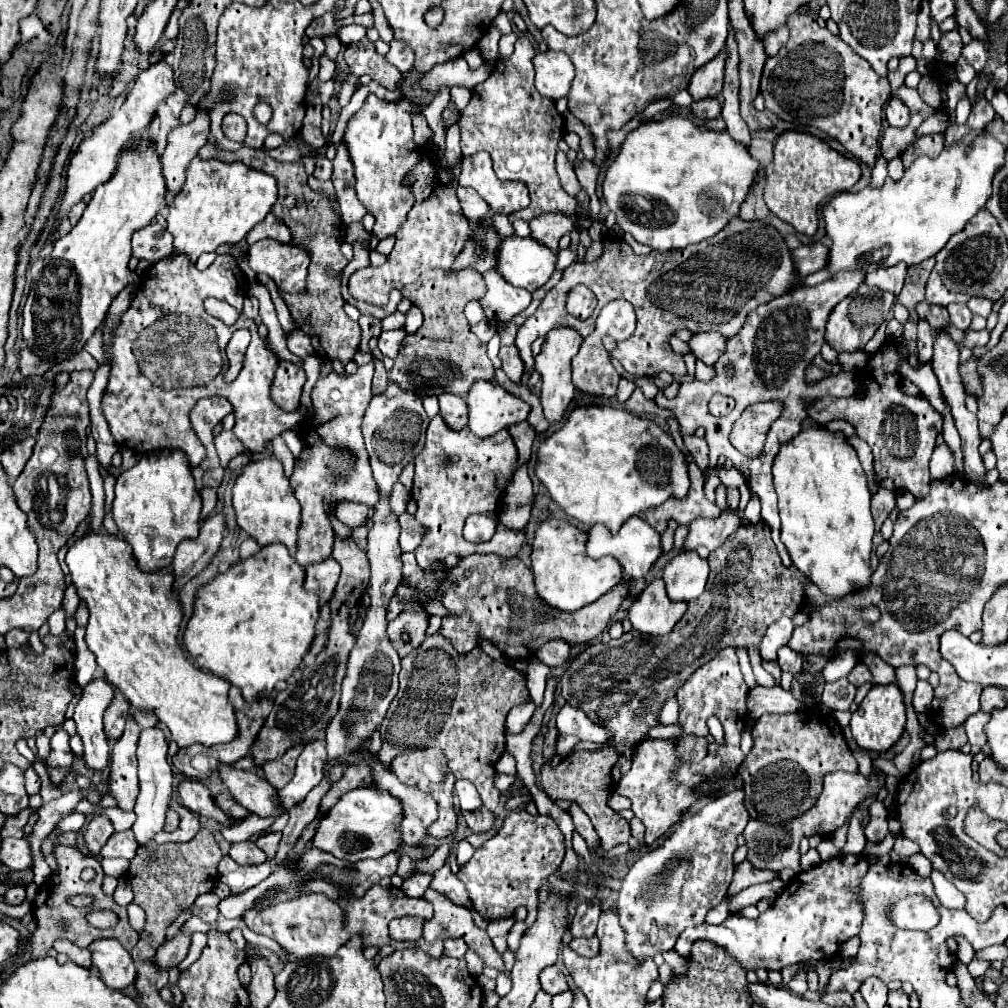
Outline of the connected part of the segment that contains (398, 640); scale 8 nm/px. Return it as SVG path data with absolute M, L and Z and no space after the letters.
M402 612L394 622L388 624L390 642L396 648L396 652L402 656L410 654L420 646L426 638L428 628L428 614L422 612Z

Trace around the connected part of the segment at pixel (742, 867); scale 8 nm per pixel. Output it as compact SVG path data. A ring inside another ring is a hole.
M744 860L744 862L740 862L740 864L736 866L736 870L734 870L734 878L732 878L730 886L728 886L728 896L738 894L740 890L744 890L744 888L748 888L748 886L752 886L752 884L770 882L770 880L774 880L774 878L778 878L778 872L754 868L750 862Z

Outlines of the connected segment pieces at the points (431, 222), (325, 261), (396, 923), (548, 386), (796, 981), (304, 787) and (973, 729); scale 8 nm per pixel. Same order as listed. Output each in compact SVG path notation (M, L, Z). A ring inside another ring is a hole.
M456 186L436 190L426 202L414 204L410 214L406 216L404 224L396 232L396 242L392 252L390 252L390 256L388 256L388 262L384 262L382 266L376 266L376 268L374 266L366 266L366 268L356 270L352 274L352 278L350 278L350 282L348 282L348 288L350 288L352 294L354 294L354 278L376 278L378 284L382 284L378 288L368 288L368 292L376 292L376 290L384 292L384 288L388 288L388 290L390 288L398 288L404 294L414 294L414 302L411 303L420 308L424 321L416 333L407 334L406 340L402 342L402 348L400 348L400 352L398 352L398 356L394 360L394 366L390 370L390 380L394 384L398 384L402 390L412 390L420 398L426 398L426 392L432 394L432 396L440 396L440 394L446 394L446 392L456 394L456 396L466 396L476 380L492 380L494 372L496 372L496 368L492 366L492 362L490 362L490 358L486 354L486 344L482 344L468 330L468 320L464 316L466 302L472 300L472 298L480 300L486 294L484 278L478 272L474 272L474 270L462 270L462 272L452 274L452 276L446 274L448 268L452 266L456 254L464 248L470 232L472 232L472 226L462 214L460 202L456 198ZM400 278L418 278L418 280L414 280L416 284L412 280L408 280L402 286Z
M242 146L236 152L238 160L246 162L252 168L260 168L268 174L272 174L278 180L278 206L272 208L272 212L290 228L292 246L302 246L306 254L310 256L308 266L308 280L306 280L306 298L294 298L292 294L282 294L296 326L310 336L314 354L322 360L342 360L348 364L354 354L358 352L360 344L360 326L358 322L352 322L344 312L344 300L340 294L340 272L346 268L348 260L342 256L342 228L338 222L338 216L332 212L326 198L316 194L308 186L308 176L304 170L302 160L282 164L262 150L254 150L248 146Z
M405 916L392 920L389 931L394 940L418 940L422 936L422 922L417 917Z
M558 326L554 328L544 342L542 352L536 356L536 370L540 370L542 374L542 408L544 408L544 416L548 422L560 422L568 410L568 406L574 400L574 384L570 378L570 362L576 356L578 348L582 344L582 336L570 328L570 326Z
M798 970L796 976L790 980L788 988L790 988L790 992L802 996L802 994L808 990L808 984L806 984L806 970Z
M326 740L310 742L310 746L304 746L302 754L298 756L296 774L294 774L294 786L286 786L280 790L282 794L282 806L286 810L294 806L298 800L302 800L322 778L324 778L324 764L326 764Z
M988 712L972 714L972 716L966 720L966 734L968 734L968 742L970 742L970 744L978 744L980 748L986 746L984 726L988 724L988 720L990 720L990 714L988 714Z

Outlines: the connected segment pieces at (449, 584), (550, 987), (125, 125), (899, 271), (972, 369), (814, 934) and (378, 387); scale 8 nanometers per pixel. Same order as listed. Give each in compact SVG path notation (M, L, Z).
M466 556L464 560L460 560L458 566L446 572L446 578L442 582L442 604L452 614L442 618L440 632L446 634L450 644L460 654L476 648L478 634L482 634L510 660L532 660L542 644L556 638L562 638L568 644L584 644L588 640L600 638L620 610L624 598L630 596L628 582L630 580L624 580L624 584L618 584L614 590L610 590L590 606L584 606L576 612L564 612L548 606L538 596L534 586L534 574L518 556Z
M548 966L540 974L540 986L542 986L544 992L554 996L554 994L560 994L560 992L568 990L568 980L558 966Z
M156 62L138 74L134 88L130 90L130 96L126 98L122 108L110 120L96 126L92 130L90 140L84 138L78 152L72 156L72 160L68 164L68 180L66 180L66 192L62 196L60 220L64 220L68 216L70 208L74 204L78 204L84 194L94 192L94 188L98 184L102 184L102 182L106 182L106 178L110 178L110 174L114 172L114 158L118 158L118 150L122 150L122 144L130 142L130 138L138 138L138 134L144 134L150 120L154 118L158 102L166 100L172 92L174 92L174 78L172 78L172 70L166 62Z
M899 262L888 268L880 268L866 276L866 284L898 296L903 288L907 270L908 266L904 262Z
M972 356L966 364L960 366L960 376L962 376L962 382L964 382L968 392L982 392L980 378L978 378L978 372L976 372L976 362L978 362L978 358Z
M842 854L828 862L796 874L784 888L784 892L774 900L772 908L760 914L758 920L748 920L744 916L728 916L726 922L718 926L702 924L696 928L686 928L675 944L675 951L687 957L696 940L708 938L722 946L728 956L736 958L746 970L766 968L782 970L790 964L808 964L814 960L832 960L838 954L840 944L856 936L862 922L862 908L854 890L848 882L856 882L866 874L868 858L864 854Z
M372 356L372 358L374 358L374 368L376 368L372 390L374 390L374 394L382 394L386 390L386 386L388 386L388 372L386 372L382 360L378 360L376 356Z

